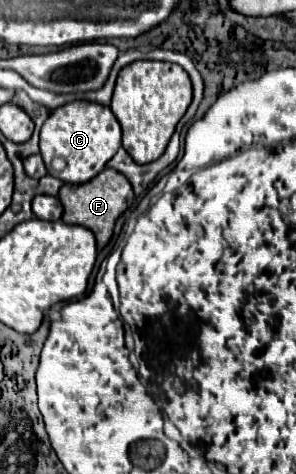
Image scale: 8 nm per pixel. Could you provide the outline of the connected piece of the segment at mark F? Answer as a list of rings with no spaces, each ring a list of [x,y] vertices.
[[[105,168],[101,174],[85,184],[63,184],[59,190],[59,200],[63,204],[63,222],[89,228],[95,234],[99,248],[107,246],[113,236],[113,226],[117,218],[133,204],[133,198],[135,196],[129,180],[113,168]]]

